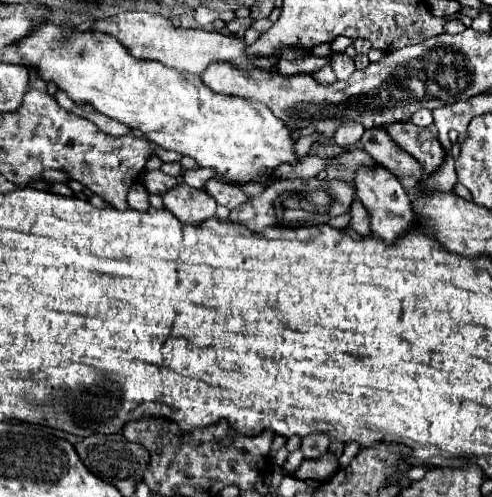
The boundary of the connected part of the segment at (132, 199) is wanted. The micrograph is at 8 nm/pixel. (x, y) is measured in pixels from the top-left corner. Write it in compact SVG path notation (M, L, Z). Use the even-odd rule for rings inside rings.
M134 183L134 185L130 187L130 191L128 191L128 205L130 205L132 209L140 209L140 211L144 211L144 209L150 207L150 203L148 203L148 193L146 193L146 189L144 189L140 183Z

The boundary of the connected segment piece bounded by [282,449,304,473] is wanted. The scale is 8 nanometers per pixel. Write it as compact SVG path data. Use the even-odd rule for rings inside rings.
M296 449L296 451L292 451L290 455L288 455L288 459L286 459L286 463L284 463L284 471L286 473L292 473L292 471L296 471L296 467L300 467L300 463L304 461L304 455L302 455L302 451L300 449Z

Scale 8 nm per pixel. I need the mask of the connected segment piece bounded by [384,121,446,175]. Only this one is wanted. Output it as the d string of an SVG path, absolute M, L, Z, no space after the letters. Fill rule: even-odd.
M412 121L392 123L392 125L386 125L384 129L404 151L408 151L412 157L418 159L418 163L422 165L426 175L432 175L436 171L436 167L440 167L444 163L446 151L428 129L422 129L422 127L414 125Z

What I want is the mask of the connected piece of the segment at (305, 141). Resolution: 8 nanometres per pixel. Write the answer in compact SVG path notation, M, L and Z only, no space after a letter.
M312 133L312 135L308 135L308 137L300 137L300 139L296 141L296 157L308 155L310 145L312 145L314 141L318 141L318 135L316 135L316 133Z

